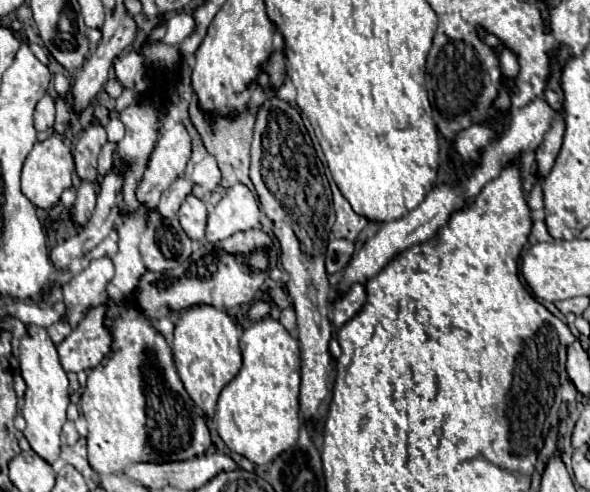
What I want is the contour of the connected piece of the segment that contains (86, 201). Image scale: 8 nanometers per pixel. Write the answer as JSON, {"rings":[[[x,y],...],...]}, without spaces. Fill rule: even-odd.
{"rings":[[[82,181],[82,185],[78,187],[78,199],[74,205],[74,211],[78,213],[78,219],[88,219],[90,213],[96,207],[96,189],[92,183]]]}

